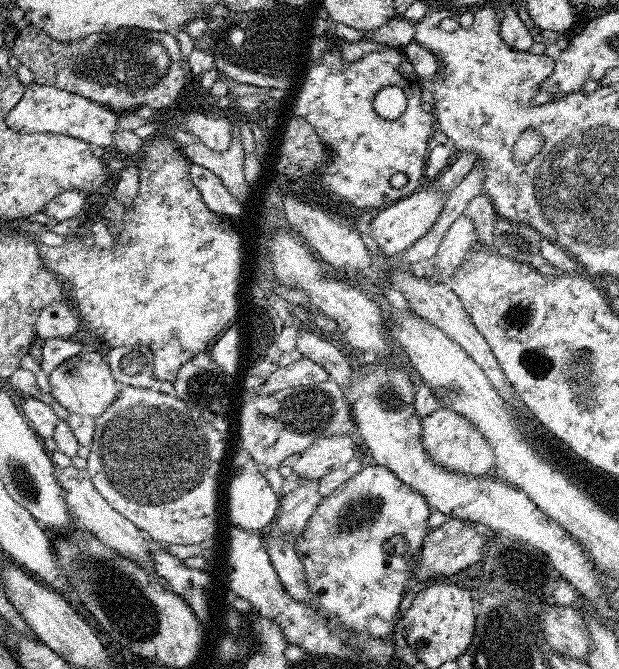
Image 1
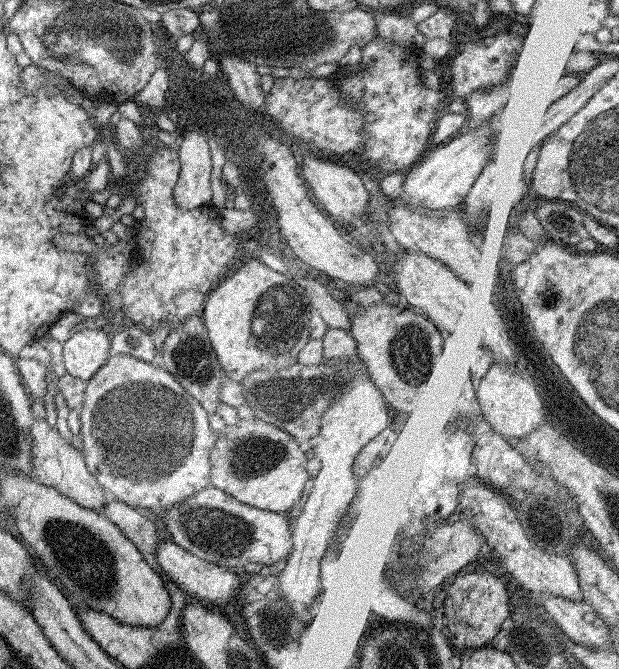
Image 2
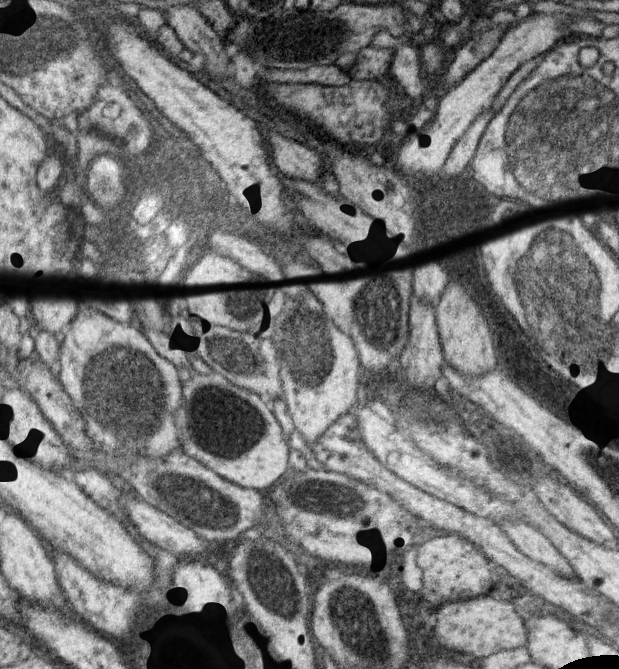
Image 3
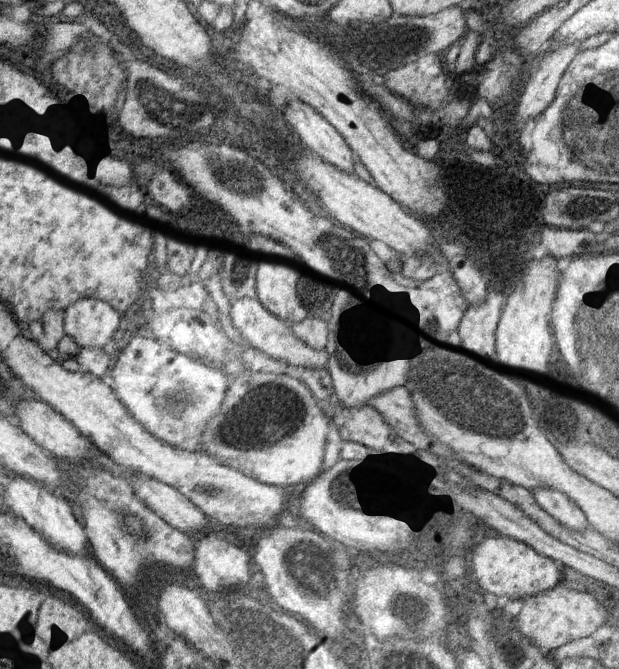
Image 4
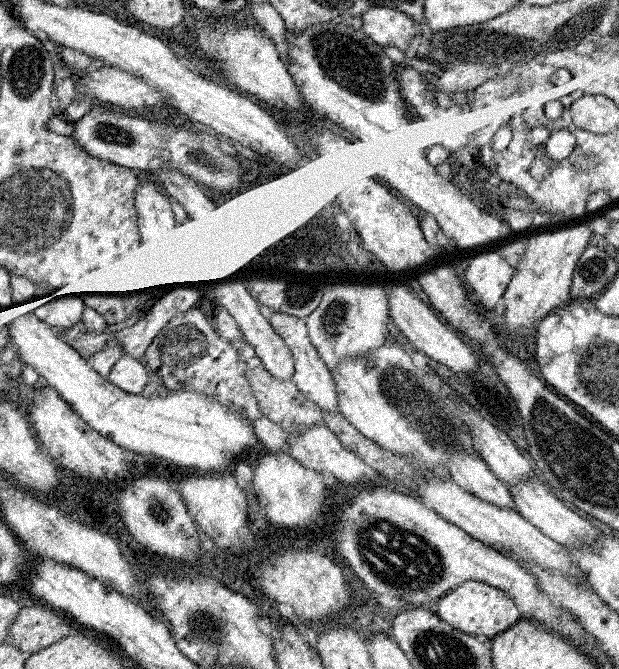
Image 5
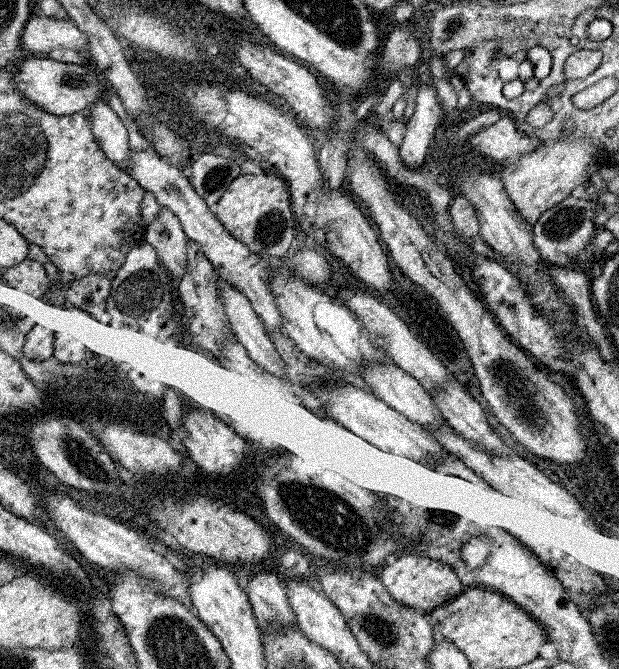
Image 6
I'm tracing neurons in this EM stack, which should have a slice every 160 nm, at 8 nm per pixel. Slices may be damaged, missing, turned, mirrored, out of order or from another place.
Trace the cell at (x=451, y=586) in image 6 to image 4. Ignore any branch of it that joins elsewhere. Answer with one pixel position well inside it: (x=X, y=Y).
(x=509, y=569)

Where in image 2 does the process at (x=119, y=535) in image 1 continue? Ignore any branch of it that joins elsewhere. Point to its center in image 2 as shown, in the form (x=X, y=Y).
(x=55, y=462)

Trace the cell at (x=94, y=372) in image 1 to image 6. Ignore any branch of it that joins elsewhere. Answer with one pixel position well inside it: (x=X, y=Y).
(x=2, y=242)

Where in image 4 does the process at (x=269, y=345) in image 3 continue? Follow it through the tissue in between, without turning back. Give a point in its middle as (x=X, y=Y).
(x=266, y=332)

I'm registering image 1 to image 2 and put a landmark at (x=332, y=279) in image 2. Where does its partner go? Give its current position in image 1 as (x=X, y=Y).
(x=308, y=300)

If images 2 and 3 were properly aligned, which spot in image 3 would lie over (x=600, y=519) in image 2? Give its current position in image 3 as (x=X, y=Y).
(x=584, y=478)

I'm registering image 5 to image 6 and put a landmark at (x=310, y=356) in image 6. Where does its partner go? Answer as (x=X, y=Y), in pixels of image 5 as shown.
(x=345, y=398)

